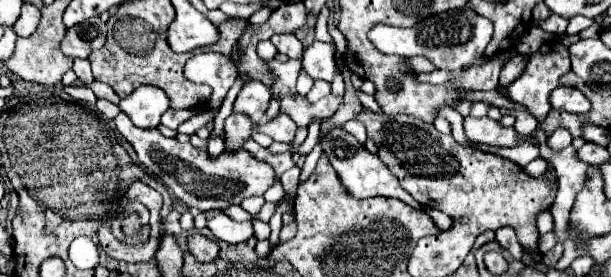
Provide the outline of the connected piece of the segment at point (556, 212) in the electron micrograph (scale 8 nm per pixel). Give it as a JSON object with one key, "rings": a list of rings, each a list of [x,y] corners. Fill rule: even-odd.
{"rings":[[[536,127],[532,137],[540,145],[542,159],[552,163],[556,173],[558,173],[558,195],[556,195],[556,201],[554,201],[550,213],[554,217],[554,235],[562,243],[568,237],[568,217],[566,215],[572,207],[576,191],[580,189],[580,183],[584,183],[584,171],[588,169],[588,165],[582,163],[574,155],[576,153],[574,147],[566,147],[560,151],[550,149],[548,147],[548,135],[540,127]]]}

